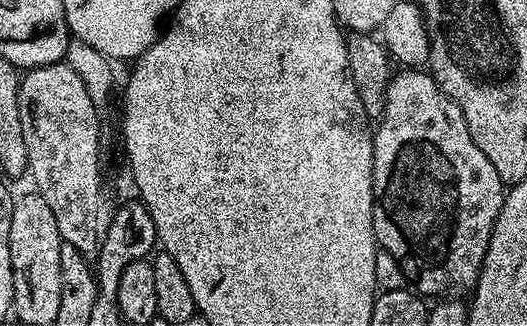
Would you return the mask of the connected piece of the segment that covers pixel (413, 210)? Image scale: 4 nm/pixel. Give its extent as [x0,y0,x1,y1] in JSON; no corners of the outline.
[371,70,505,298]

